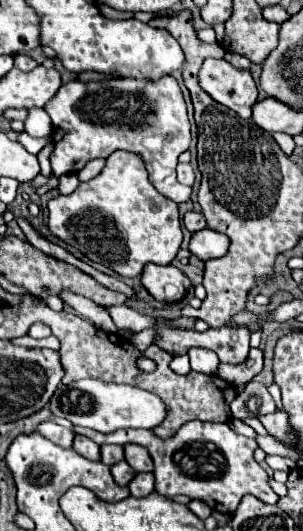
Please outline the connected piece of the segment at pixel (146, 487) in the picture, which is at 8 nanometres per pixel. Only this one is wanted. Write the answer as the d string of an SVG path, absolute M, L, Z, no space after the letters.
M138 473L128 485L132 497L146 497L154 491L154 473Z

